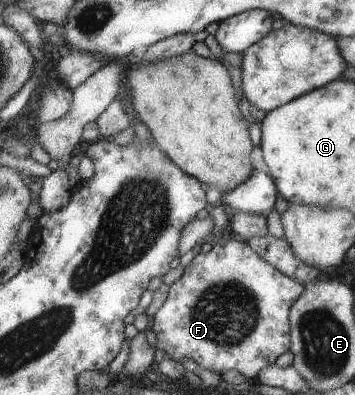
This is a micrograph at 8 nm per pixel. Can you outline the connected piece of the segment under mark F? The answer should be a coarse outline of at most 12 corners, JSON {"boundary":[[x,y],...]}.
{"boundary":[[225,237],[150,319],[176,361],[258,377],[306,287]]}

